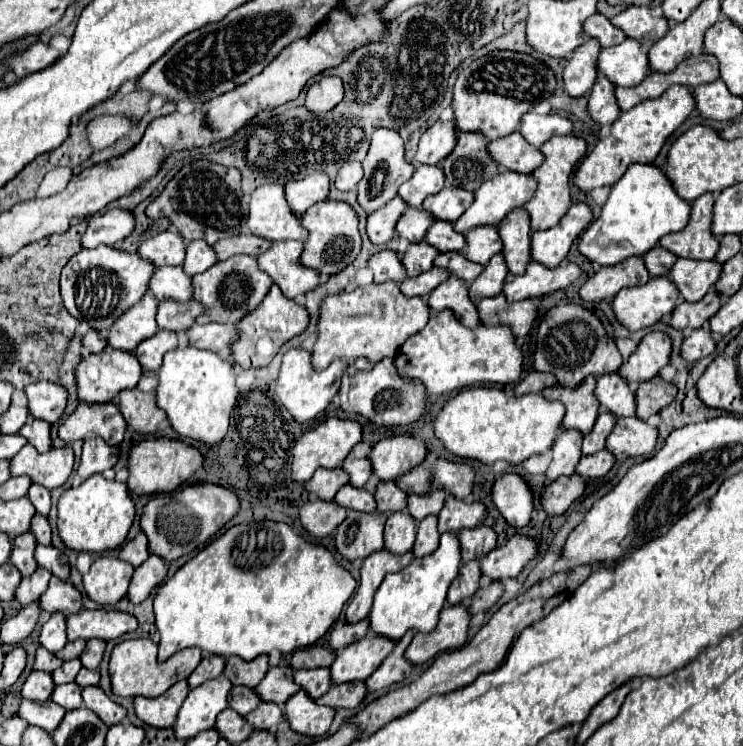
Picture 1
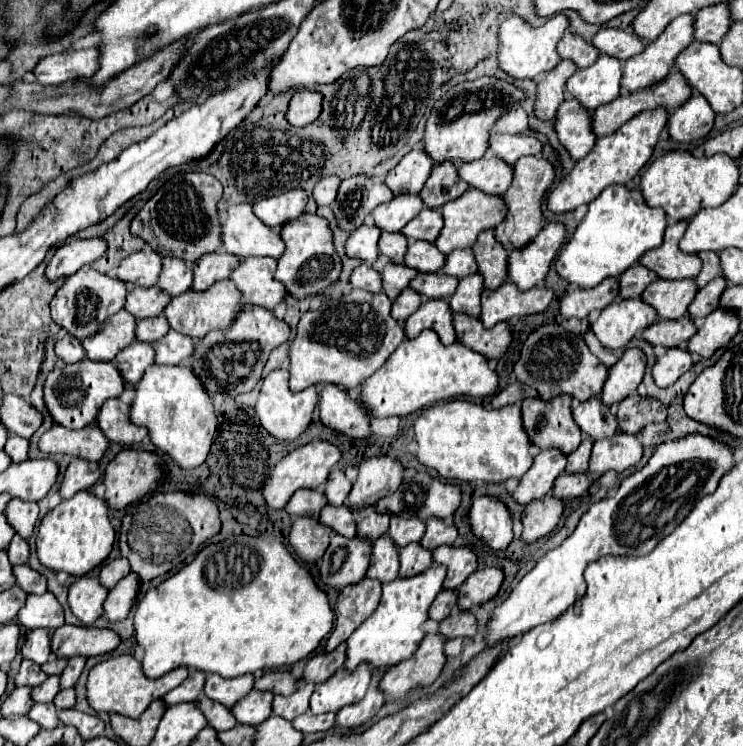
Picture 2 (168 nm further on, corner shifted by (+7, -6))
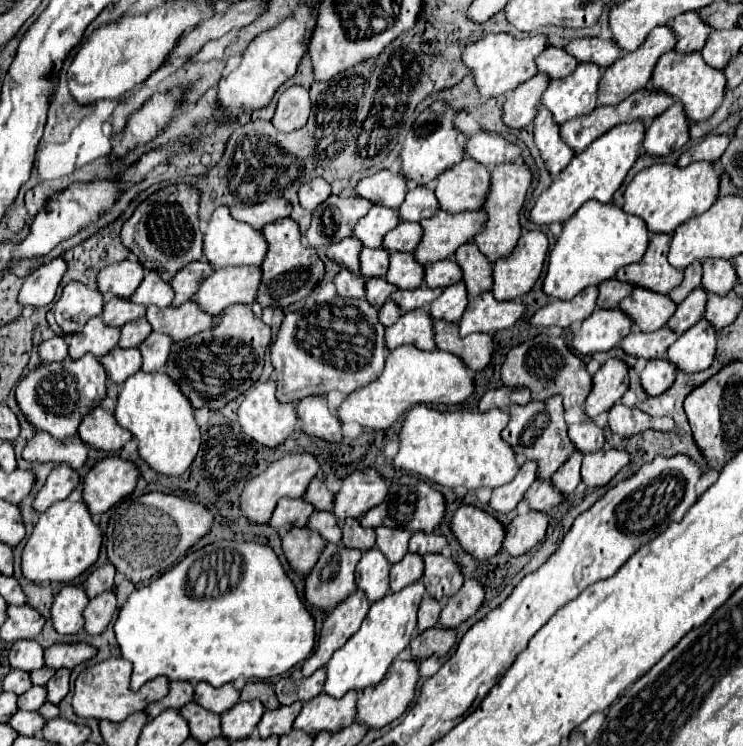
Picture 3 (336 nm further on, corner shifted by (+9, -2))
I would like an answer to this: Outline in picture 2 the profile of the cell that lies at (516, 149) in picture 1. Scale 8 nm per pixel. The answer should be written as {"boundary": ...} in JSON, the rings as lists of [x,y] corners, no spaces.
{"boundary":[[[491,156],[489,160],[479,158],[475,162],[461,164],[457,174],[471,188],[483,190],[483,194],[491,196],[503,196],[511,186],[511,166],[497,156]]]}

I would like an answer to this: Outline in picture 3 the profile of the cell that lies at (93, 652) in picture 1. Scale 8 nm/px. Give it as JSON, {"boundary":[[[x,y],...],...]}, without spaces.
{"boundary":[[[59,668],[55,672],[55,676],[47,682],[47,702],[59,704],[67,696],[67,692],[69,692],[69,676],[71,676],[69,668]]]}

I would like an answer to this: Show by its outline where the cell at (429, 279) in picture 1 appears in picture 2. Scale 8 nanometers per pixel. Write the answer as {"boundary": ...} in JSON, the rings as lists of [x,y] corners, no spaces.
{"boundary":[[[405,288],[405,290],[397,296],[397,300],[393,302],[393,306],[391,306],[391,316],[393,316],[395,320],[403,322],[403,320],[407,320],[407,318],[419,308],[419,304],[421,304],[421,296],[415,294],[413,290]]]}

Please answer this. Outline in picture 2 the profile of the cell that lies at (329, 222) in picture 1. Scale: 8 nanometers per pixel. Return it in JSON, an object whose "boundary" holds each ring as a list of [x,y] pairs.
{"boundary":[[[301,214],[299,218],[283,224],[281,236],[285,242],[285,252],[277,260],[277,270],[273,278],[285,286],[289,296],[297,300],[315,296],[321,294],[333,282],[337,282],[341,274],[341,260],[339,256],[335,256],[333,236],[325,218],[317,214]]]}

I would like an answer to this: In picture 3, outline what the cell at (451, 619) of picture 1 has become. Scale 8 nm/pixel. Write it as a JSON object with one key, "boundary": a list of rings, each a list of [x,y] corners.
{"boundary":[[[403,654],[403,658],[399,656],[397,662],[393,662],[393,666],[389,668],[389,674],[377,686],[369,686],[369,690],[361,692],[361,698],[357,702],[357,718],[355,720],[365,722],[369,728],[381,728],[381,726],[391,724],[413,702],[417,680],[419,680],[419,662],[409,654]]]}

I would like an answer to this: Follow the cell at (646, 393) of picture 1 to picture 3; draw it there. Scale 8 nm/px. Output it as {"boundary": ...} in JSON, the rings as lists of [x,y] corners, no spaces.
{"boundary":[[[617,402],[611,410],[609,410],[609,428],[623,436],[629,438],[633,434],[639,434],[647,428],[655,428],[655,430],[671,430],[673,428],[673,418],[669,416],[661,416],[661,418],[653,418],[649,414],[645,414],[643,410],[637,410],[635,406],[629,408],[621,402]]]}

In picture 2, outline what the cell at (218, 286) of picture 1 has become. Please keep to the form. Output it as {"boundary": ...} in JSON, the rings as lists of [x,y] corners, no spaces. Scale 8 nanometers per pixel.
{"boundary":[[[221,280],[205,292],[187,290],[185,294],[171,298],[167,308],[163,310],[163,316],[167,318],[167,322],[173,330],[177,330],[181,334],[187,334],[191,338],[201,338],[211,330],[221,330],[221,328],[231,326],[231,322],[235,320],[235,316],[239,312],[239,298],[241,298],[241,294],[233,286],[233,282],[231,280]]]}

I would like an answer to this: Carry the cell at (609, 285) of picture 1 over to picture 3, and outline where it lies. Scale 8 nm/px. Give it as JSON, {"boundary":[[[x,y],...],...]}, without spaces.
{"boundary":[[[587,286],[573,300],[553,300],[551,304],[535,312],[535,316],[531,318],[531,324],[543,326],[543,328],[557,324],[561,328],[567,328],[573,322],[581,322],[597,308],[597,294],[599,294],[597,286]]]}

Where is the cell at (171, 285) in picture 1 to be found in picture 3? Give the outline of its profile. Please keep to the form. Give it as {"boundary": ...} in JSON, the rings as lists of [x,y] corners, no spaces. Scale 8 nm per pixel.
{"boundary":[[[111,296],[111,302],[105,304],[105,310],[103,310],[103,318],[105,322],[109,322],[111,326],[123,326],[131,320],[137,320],[137,318],[143,318],[145,316],[145,306],[141,304],[135,304],[131,302],[129,298],[119,298],[119,296]]]}

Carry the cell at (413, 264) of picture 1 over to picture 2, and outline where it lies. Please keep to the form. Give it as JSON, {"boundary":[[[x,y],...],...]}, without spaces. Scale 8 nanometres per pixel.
{"boundary":[[[387,264],[385,270],[381,272],[381,280],[383,280],[383,292],[395,300],[403,288],[409,286],[411,278],[415,278],[415,270],[409,270],[403,264]]]}

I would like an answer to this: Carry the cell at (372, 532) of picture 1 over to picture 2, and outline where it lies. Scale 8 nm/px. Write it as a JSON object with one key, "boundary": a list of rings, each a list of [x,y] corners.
{"boundary":[[[335,534],[319,562],[319,574],[323,584],[343,590],[345,586],[361,582],[369,568],[369,558],[371,542],[361,538],[347,540]]]}

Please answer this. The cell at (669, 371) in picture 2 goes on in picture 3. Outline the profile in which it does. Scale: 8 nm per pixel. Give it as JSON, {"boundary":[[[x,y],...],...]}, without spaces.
{"boundary":[[[649,360],[645,370],[641,372],[641,386],[647,394],[661,394],[675,382],[677,368],[669,360]]]}

